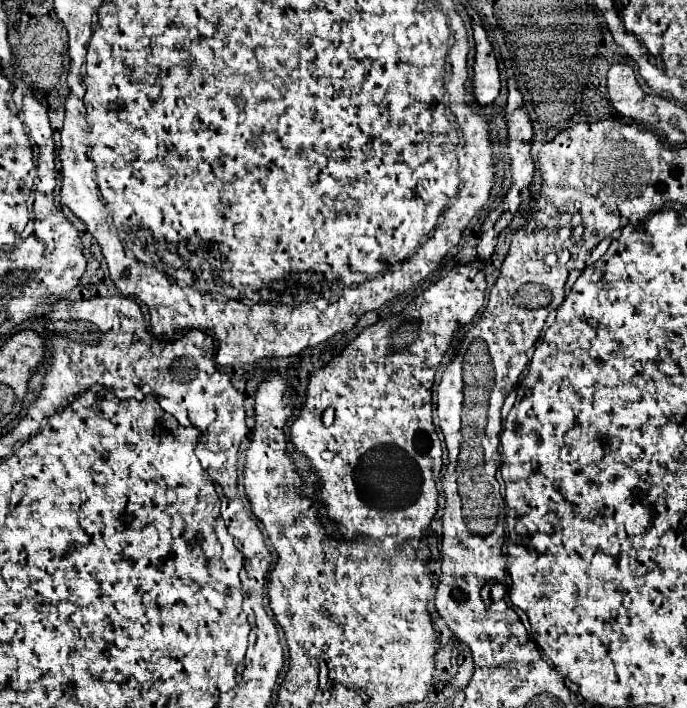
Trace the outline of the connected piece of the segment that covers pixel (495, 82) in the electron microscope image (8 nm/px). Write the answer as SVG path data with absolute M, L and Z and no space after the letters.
M475 22L473 32L475 32L475 44L477 44L477 54L473 64L473 94L479 106L489 106L499 94L499 86L501 86L499 70L497 70L493 46L489 44L481 24Z

